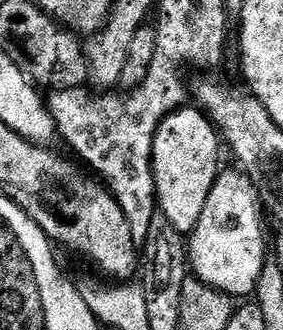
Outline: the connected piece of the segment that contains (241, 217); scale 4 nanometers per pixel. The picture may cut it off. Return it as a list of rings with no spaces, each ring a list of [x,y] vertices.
[[[228,167],[218,172],[217,181],[207,199],[207,207],[187,241],[189,265],[192,272],[193,269],[197,272],[194,273],[196,280],[234,299],[245,297],[248,293],[250,296],[256,290],[267,260],[257,189],[248,177],[250,174],[245,173],[236,173]]]

